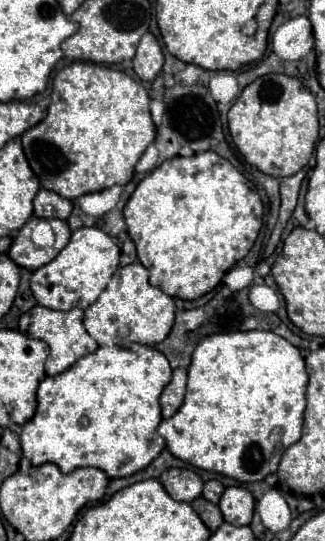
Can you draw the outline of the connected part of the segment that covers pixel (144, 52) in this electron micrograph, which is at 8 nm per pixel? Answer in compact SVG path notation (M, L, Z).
M150 32L144 34L144 38L140 40L132 62L134 62L134 72L138 74L138 78L146 82L152 82L162 72L164 54L162 54L158 40Z

